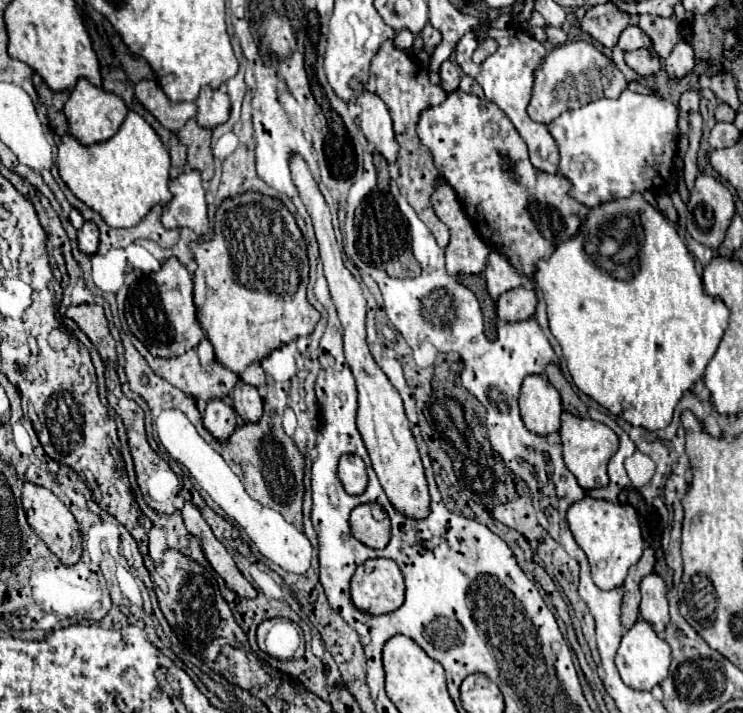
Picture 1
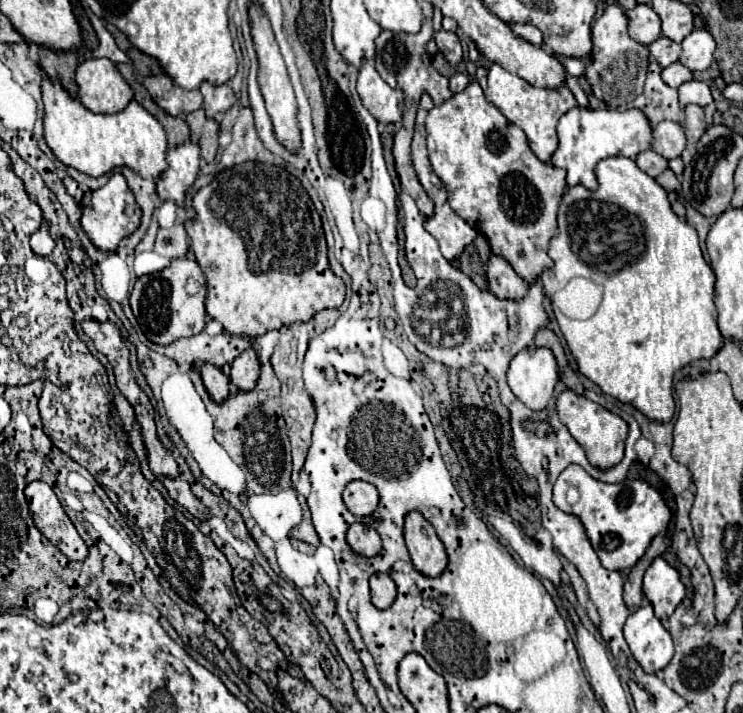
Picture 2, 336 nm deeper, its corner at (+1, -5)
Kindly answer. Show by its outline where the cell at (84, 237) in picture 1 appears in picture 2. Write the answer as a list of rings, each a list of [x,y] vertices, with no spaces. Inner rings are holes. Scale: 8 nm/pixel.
[[[113,174],[103,188],[95,190],[91,202],[93,202],[93,208],[85,208],[83,210],[81,226],[83,226],[85,234],[89,236],[89,240],[95,244],[95,248],[111,252],[111,250],[117,248],[119,240],[123,240],[125,236],[133,234],[135,228],[139,226],[139,218],[137,218],[139,206],[133,202],[133,196],[131,196],[131,192],[127,188],[127,182],[125,182],[125,178],[121,174]],[[129,204],[135,208],[135,214],[133,216],[127,216],[125,214],[125,210],[127,210]]]

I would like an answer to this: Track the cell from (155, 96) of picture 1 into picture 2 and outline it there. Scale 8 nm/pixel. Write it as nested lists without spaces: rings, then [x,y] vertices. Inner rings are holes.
[[[167,74],[159,76],[147,76],[143,80],[143,86],[151,94],[153,102],[159,104],[167,114],[183,118],[193,110],[199,110],[203,104],[203,96],[199,90],[183,90],[173,84],[173,80]]]

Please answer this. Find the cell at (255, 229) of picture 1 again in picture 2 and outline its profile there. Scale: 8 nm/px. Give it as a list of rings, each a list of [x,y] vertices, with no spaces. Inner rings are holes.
[[[245,162],[239,164],[235,168],[223,170],[215,176],[215,180],[201,188],[195,196],[193,196],[193,208],[197,210],[197,218],[185,222],[185,230],[187,236],[191,240],[191,250],[197,258],[197,264],[201,266],[205,278],[207,278],[207,314],[217,320],[219,324],[223,324],[225,332],[229,332],[231,336],[249,336],[249,338],[257,338],[269,330],[279,330],[281,326],[289,326],[295,322],[309,322],[315,314],[327,310],[327,308],[339,308],[343,304],[345,298],[345,286],[343,280],[337,278],[327,264],[327,244],[325,244],[325,234],[321,228],[321,218],[315,212],[315,206],[311,202],[311,198],[307,196],[307,192],[303,190],[303,186],[299,184],[299,180],[295,176],[291,176],[287,170],[273,166],[273,164],[259,164],[259,162]]]

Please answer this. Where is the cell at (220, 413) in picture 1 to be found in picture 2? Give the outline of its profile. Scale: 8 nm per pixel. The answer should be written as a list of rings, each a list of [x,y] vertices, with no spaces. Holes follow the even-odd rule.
[[[205,364],[201,368],[201,378],[213,402],[223,404],[229,398],[229,378],[219,368]]]

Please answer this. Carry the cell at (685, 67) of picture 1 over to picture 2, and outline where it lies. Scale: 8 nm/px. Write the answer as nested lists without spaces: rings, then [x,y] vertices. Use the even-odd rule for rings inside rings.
[[[693,30],[683,40],[683,54],[679,62],[691,72],[703,72],[713,62],[715,40],[707,30]]]

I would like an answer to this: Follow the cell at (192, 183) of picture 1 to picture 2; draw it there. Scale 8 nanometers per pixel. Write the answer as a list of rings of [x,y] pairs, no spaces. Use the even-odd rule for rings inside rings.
[[[183,144],[167,152],[169,168],[157,180],[157,194],[161,200],[173,200],[177,206],[185,206],[187,190],[193,186],[199,172],[199,146]]]

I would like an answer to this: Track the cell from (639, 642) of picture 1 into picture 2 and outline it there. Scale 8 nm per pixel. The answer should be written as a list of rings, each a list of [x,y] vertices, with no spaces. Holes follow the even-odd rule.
[[[651,604],[635,610],[625,622],[625,640],[631,654],[647,674],[663,670],[673,658],[673,640],[655,618]]]

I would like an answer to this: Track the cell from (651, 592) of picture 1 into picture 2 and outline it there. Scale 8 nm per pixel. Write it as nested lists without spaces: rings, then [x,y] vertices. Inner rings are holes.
[[[655,558],[655,562],[651,562],[647,568],[643,592],[651,602],[655,616],[665,622],[683,600],[685,586],[681,584],[679,572],[675,568],[671,568],[663,558]]]

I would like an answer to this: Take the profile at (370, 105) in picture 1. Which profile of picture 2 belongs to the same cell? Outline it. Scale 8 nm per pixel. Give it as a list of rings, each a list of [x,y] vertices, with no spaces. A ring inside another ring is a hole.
[[[363,62],[359,68],[357,92],[363,106],[377,122],[399,124],[403,112],[403,92],[389,88],[377,74],[373,62]]]

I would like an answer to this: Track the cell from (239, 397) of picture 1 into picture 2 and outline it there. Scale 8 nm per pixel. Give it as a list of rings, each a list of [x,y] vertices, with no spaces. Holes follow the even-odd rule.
[[[253,348],[245,350],[231,364],[231,382],[237,386],[237,390],[251,392],[257,384],[259,368],[261,368],[261,364],[259,364],[259,358],[257,358],[255,350]]]

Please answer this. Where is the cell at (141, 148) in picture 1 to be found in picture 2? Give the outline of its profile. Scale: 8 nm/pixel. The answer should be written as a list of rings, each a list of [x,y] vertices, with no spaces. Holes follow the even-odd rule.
[[[43,72],[43,104],[45,104],[45,142],[65,166],[81,174],[99,178],[109,170],[127,166],[141,178],[159,178],[167,170],[167,136],[163,126],[135,100],[117,114],[93,114],[71,98],[59,82],[51,82]]]

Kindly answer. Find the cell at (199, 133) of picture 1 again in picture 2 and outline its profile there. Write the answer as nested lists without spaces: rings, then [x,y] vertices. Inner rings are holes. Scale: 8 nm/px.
[[[201,108],[187,114],[185,122],[191,130],[191,142],[201,148],[201,158],[205,162],[213,162],[215,154],[217,154],[217,148],[219,148],[217,146],[219,124],[215,120],[209,120]]]

